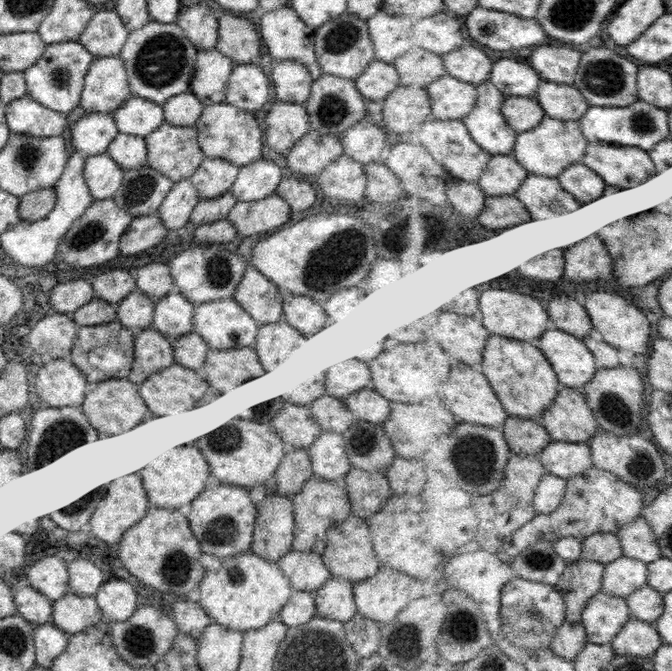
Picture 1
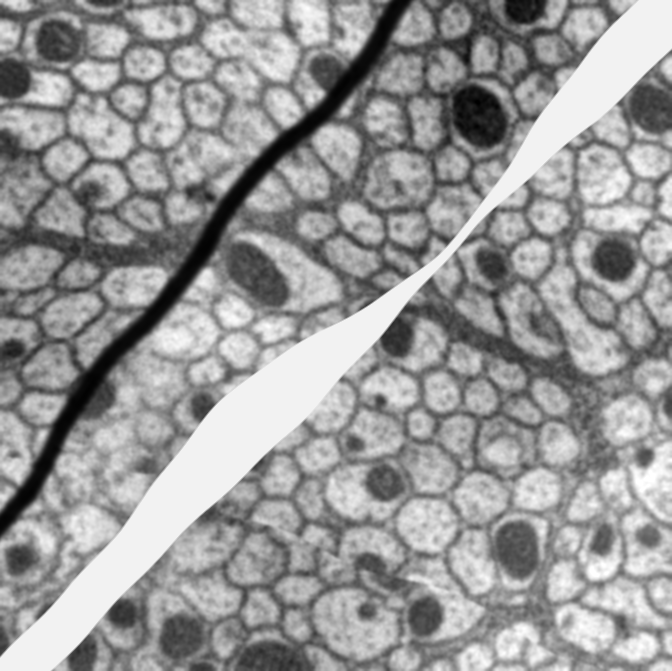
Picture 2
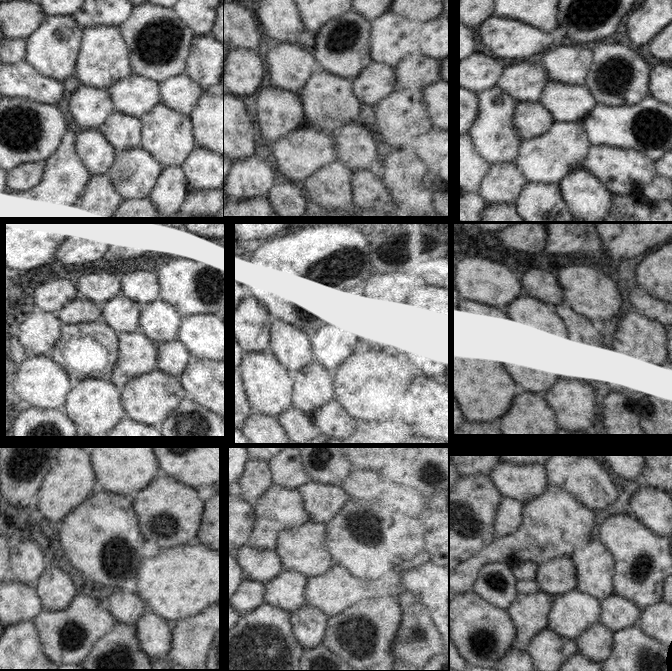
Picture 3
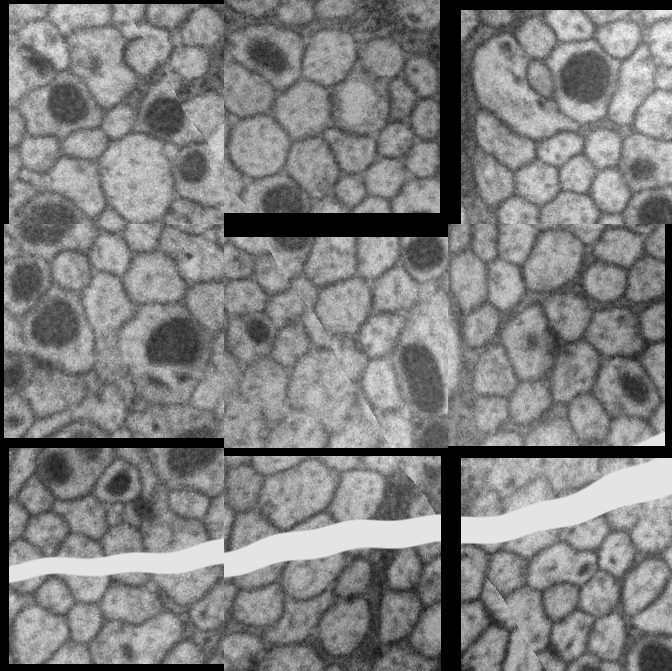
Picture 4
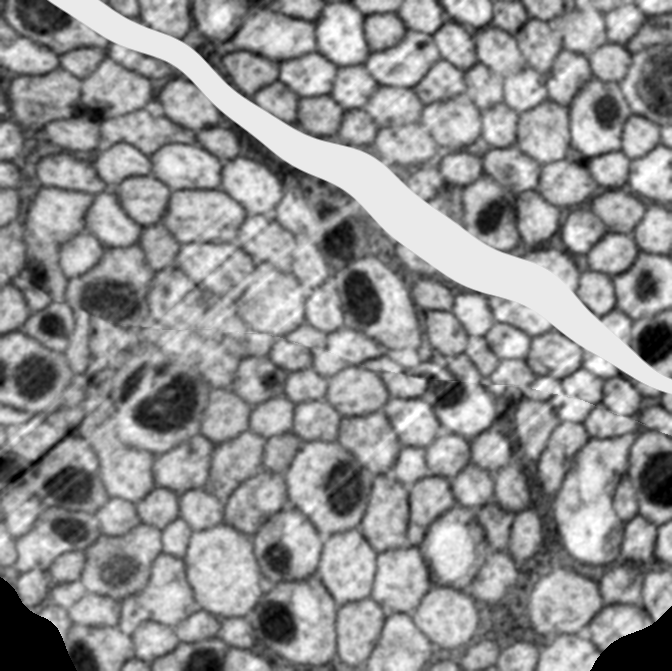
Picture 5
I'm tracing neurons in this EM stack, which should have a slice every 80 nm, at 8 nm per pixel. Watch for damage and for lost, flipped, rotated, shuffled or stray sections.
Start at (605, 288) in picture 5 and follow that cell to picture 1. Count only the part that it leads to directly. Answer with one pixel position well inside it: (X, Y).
(182, 110)

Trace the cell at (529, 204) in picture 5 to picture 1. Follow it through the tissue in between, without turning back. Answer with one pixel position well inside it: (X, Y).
(285, 125)

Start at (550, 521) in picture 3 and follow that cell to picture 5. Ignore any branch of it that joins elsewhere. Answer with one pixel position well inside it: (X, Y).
(55, 216)

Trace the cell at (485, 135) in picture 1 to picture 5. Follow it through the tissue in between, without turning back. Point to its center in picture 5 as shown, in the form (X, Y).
(406, 63)

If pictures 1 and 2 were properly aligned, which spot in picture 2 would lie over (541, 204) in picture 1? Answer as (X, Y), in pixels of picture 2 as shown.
(103, 194)

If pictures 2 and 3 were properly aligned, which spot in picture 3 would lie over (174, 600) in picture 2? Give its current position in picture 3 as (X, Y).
(372, 606)

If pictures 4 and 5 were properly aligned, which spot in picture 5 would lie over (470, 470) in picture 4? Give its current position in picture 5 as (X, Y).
(340, 206)

